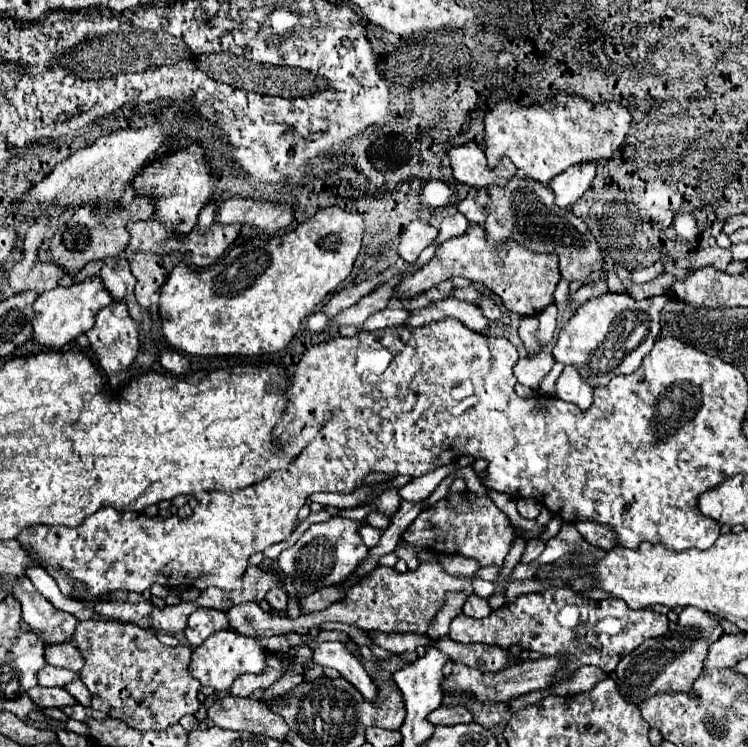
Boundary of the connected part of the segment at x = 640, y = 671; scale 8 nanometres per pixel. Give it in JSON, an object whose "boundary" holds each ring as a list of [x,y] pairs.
{"boundary":[[[694,606],[684,608],[678,616],[678,628],[674,632],[644,642],[638,646],[638,650],[634,650],[634,654],[630,654],[630,658],[622,658],[622,662],[616,666],[614,674],[620,694],[638,706],[646,698],[660,692],[670,694],[690,690],[694,680],[702,674],[702,660],[706,658],[710,644],[716,642],[718,636],[722,636],[722,628],[714,618]]]}

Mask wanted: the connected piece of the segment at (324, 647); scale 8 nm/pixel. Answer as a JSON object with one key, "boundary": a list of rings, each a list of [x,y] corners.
{"boundary":[[[322,642],[314,650],[314,662],[326,668],[338,670],[362,696],[372,702],[378,698],[378,688],[374,680],[368,676],[364,666],[358,662],[354,654],[348,652],[348,648],[342,642]]]}

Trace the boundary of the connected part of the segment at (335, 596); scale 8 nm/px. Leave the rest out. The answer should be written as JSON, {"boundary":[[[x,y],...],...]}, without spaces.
{"boundary":[[[330,586],[330,588],[322,588],[322,590],[316,590],[312,594],[308,594],[306,598],[300,598],[300,610],[302,612],[316,612],[316,610],[324,610],[328,608],[330,604],[342,600],[344,594],[338,590],[338,586]]]}

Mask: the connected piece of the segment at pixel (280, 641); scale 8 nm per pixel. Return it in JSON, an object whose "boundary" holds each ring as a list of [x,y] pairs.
{"boundary":[[[286,635],[272,636],[270,638],[255,638],[268,651],[286,653],[291,648]]]}

